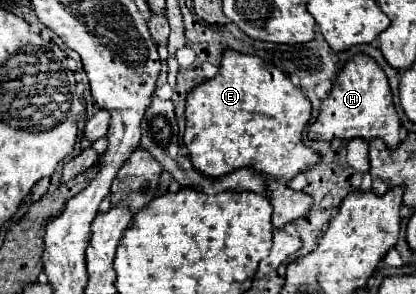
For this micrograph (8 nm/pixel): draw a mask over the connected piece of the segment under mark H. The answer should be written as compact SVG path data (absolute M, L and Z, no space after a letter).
M357 54L345 62L341 72L337 74L329 96L321 102L319 116L315 124L309 128L309 136L317 140L351 140L355 136L373 140L381 138L389 148L399 144L399 116L393 104L393 94L387 84L387 76L383 68L371 56Z

